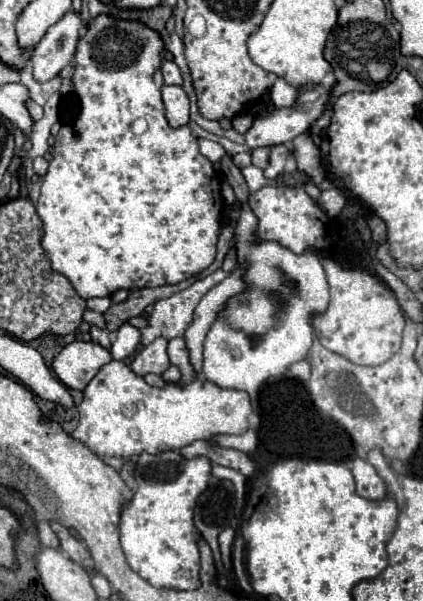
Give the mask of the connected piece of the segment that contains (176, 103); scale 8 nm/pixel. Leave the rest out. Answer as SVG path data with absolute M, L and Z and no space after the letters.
M162 87L162 99L166 107L166 119L172 127L182 127L188 125L190 119L190 101L188 95L184 93L182 87Z

